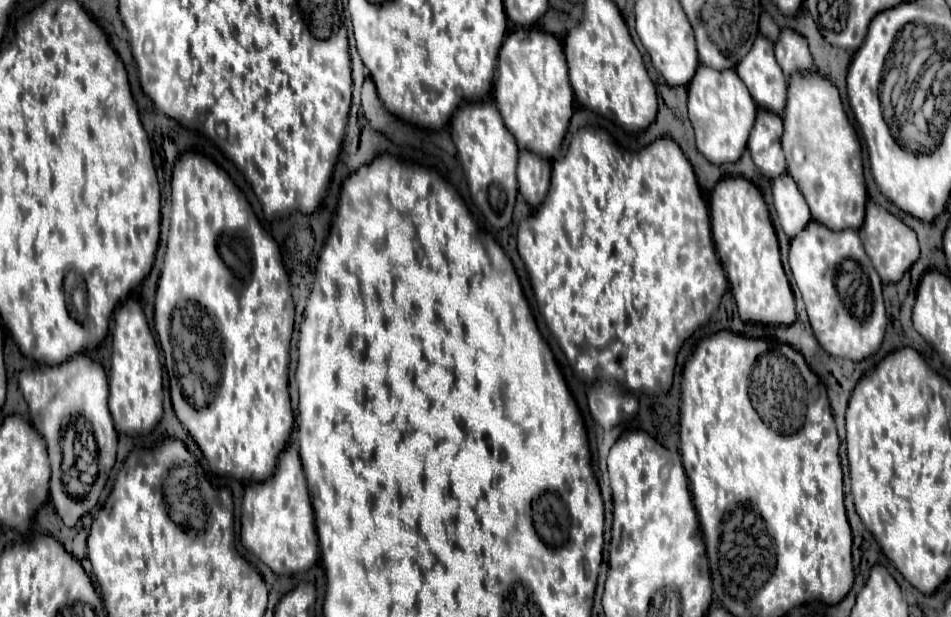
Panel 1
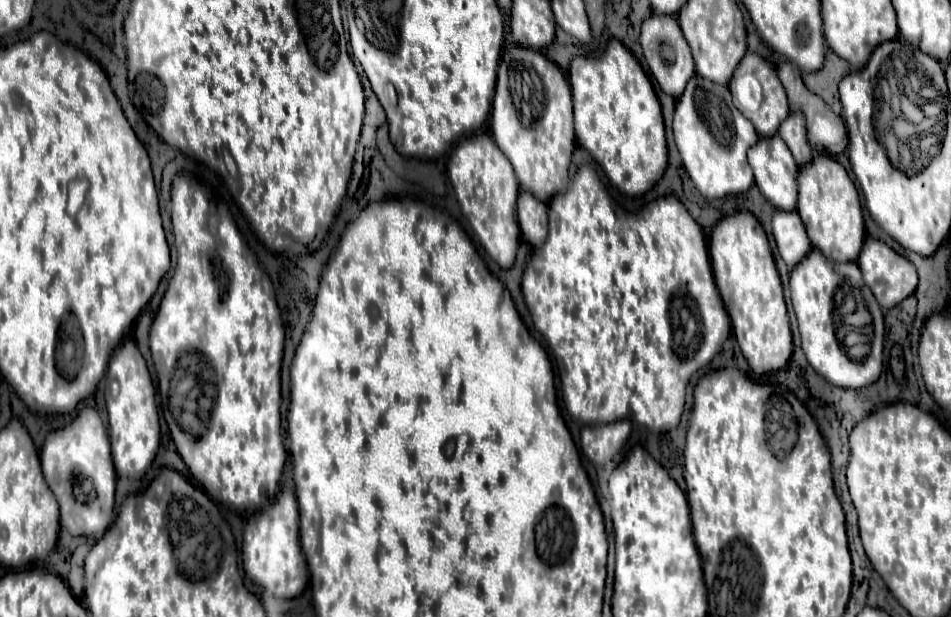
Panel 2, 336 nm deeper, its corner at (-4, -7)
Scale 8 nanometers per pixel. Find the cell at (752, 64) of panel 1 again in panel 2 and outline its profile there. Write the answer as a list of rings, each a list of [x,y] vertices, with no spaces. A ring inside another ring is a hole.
[[[745,53],[745,57],[741,59],[739,67],[733,73],[729,89],[731,89],[731,95],[733,95],[735,107],[753,123],[755,131],[761,137],[775,135],[779,125],[783,123],[783,119],[787,119],[787,115],[789,115],[787,95],[785,95],[783,85],[777,77],[777,71],[763,57],[755,55],[755,53]]]

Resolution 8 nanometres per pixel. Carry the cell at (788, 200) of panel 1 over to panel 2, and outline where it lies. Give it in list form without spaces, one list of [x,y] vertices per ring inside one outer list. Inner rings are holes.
[[[775,211],[773,237],[783,261],[787,263],[787,269],[793,269],[811,251],[811,243],[797,211]]]

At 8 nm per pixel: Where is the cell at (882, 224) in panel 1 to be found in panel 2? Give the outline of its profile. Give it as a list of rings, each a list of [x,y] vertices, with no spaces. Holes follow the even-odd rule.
[[[867,237],[865,245],[861,249],[861,255],[857,259],[857,265],[863,273],[865,285],[873,291],[873,295],[875,295],[877,303],[881,305],[881,309],[891,309],[891,307],[899,305],[905,297],[913,295],[913,291],[917,287],[917,271],[915,271],[913,263],[907,261],[905,257],[901,257],[899,253],[895,253],[883,241]]]

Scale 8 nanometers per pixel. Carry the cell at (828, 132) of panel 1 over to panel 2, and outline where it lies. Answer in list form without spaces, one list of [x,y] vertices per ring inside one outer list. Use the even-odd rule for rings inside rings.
[[[815,155],[807,167],[799,169],[799,205],[797,213],[807,229],[809,241],[827,259],[835,263],[857,261],[865,239],[863,213],[859,203],[859,193],[837,159],[831,155]]]

